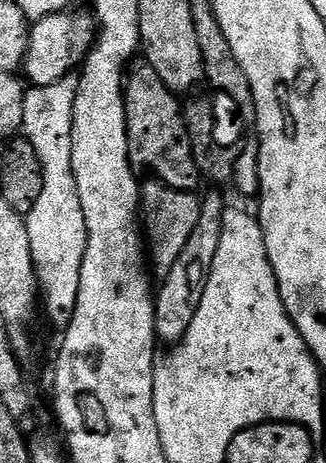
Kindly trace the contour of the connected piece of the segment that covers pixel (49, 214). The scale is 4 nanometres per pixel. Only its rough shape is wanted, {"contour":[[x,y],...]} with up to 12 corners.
{"contour":[[77,77],[33,87],[24,140],[43,192],[25,217],[57,331],[71,323],[87,223],[71,167]]}

